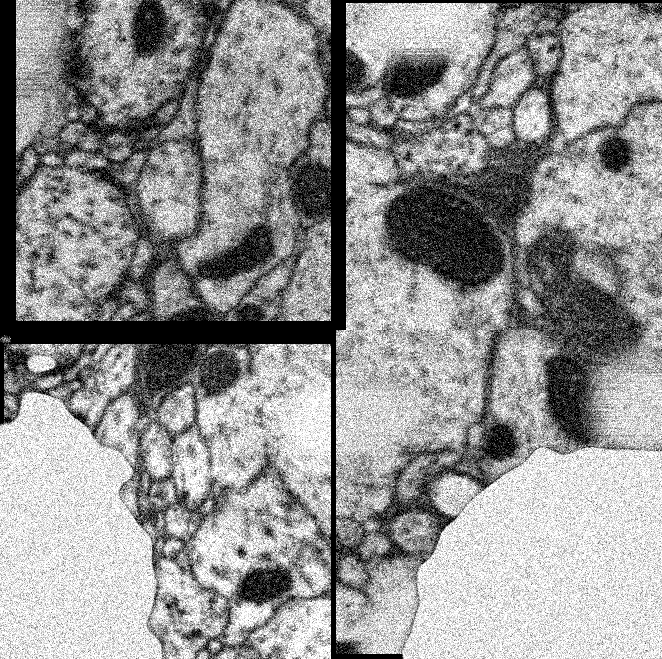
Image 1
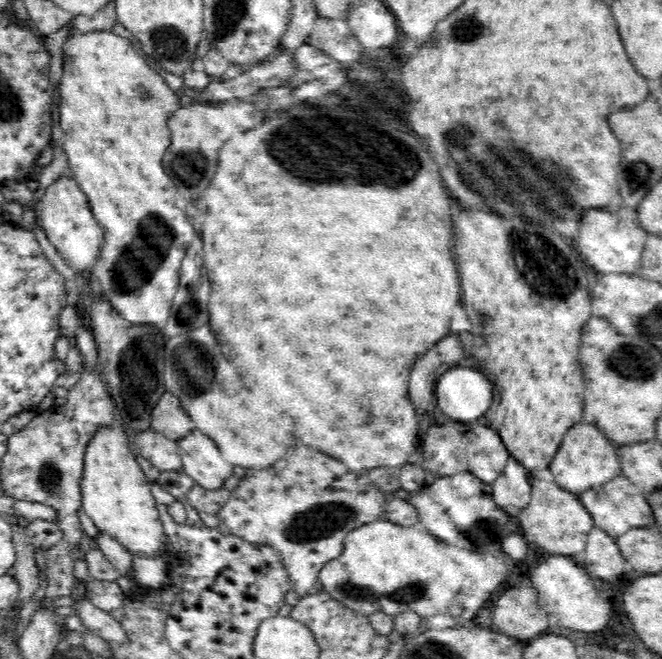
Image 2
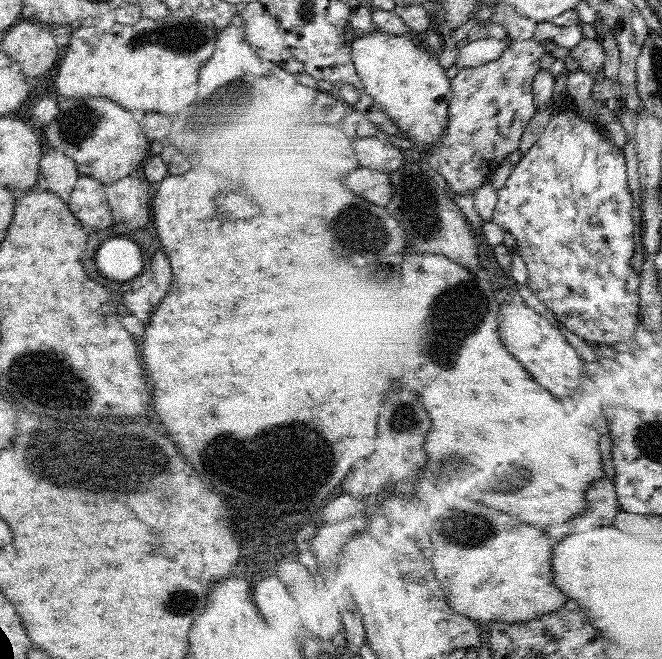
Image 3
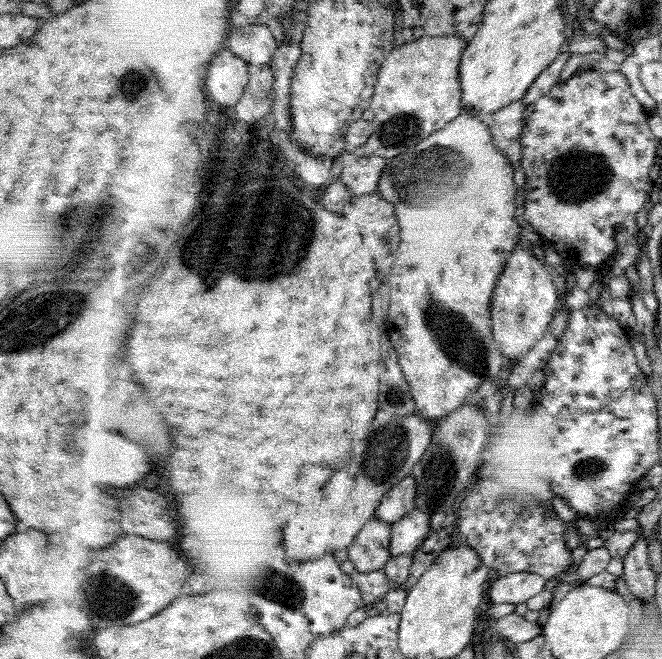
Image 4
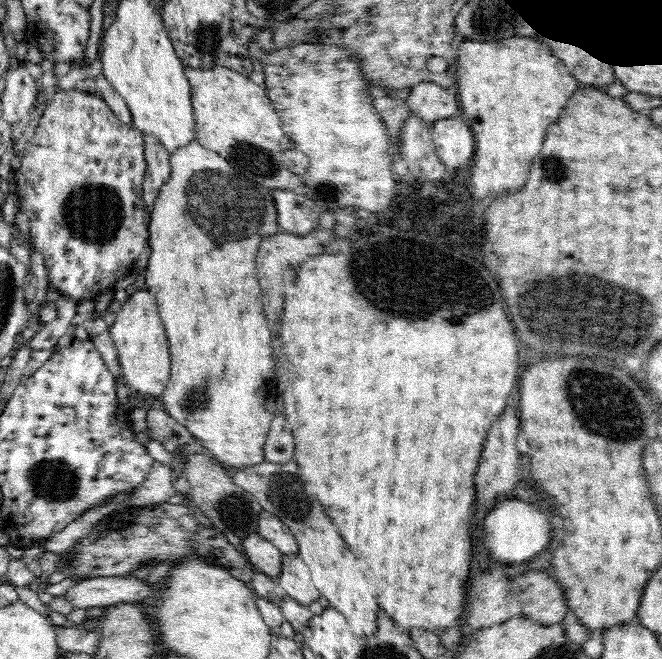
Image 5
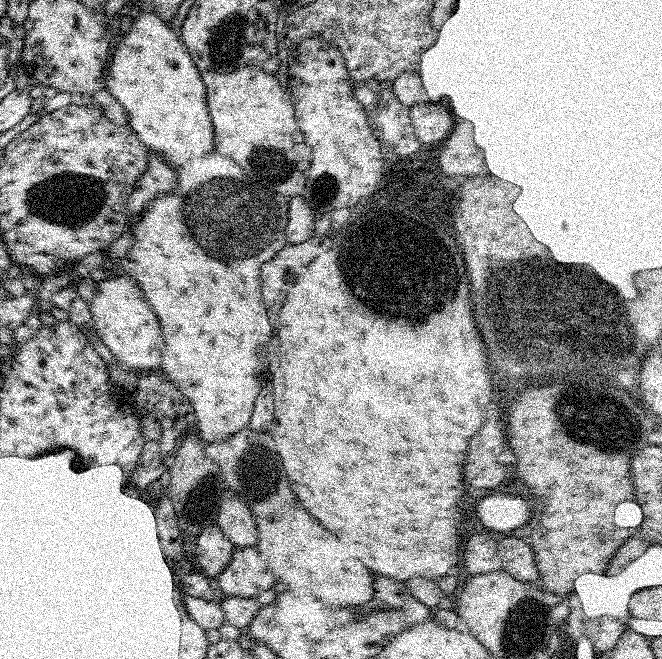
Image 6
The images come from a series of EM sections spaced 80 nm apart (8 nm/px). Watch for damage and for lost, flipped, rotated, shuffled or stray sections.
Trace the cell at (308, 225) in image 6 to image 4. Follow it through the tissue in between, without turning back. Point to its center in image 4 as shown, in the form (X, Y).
(361, 178)

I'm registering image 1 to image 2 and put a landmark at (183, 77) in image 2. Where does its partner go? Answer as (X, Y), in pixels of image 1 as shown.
(351, 113)

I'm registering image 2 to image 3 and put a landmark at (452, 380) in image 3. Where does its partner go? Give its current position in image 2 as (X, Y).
(151, 202)

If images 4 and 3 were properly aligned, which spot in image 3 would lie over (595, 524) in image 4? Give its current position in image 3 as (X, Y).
(560, 83)

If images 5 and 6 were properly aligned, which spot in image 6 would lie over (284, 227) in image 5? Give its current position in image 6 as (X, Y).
(287, 230)

